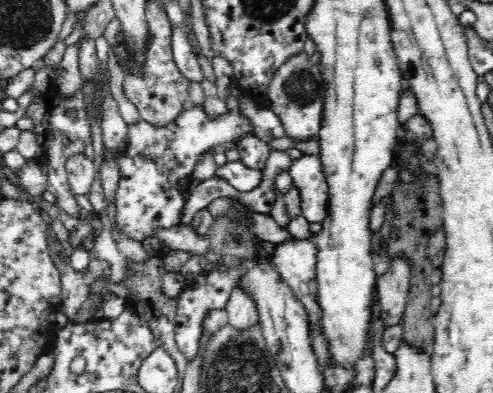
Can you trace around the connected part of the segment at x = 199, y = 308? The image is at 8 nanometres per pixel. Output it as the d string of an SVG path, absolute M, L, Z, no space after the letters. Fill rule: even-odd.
M232 269L228 272L208 273L207 276L200 275L192 279L195 283L188 287L184 287L183 291L177 297L177 315L175 316L175 339L179 346L180 352L190 362L196 352L198 352L198 342L202 336L202 320L204 314L210 308L225 308L233 291L234 278L237 278L239 270Z

